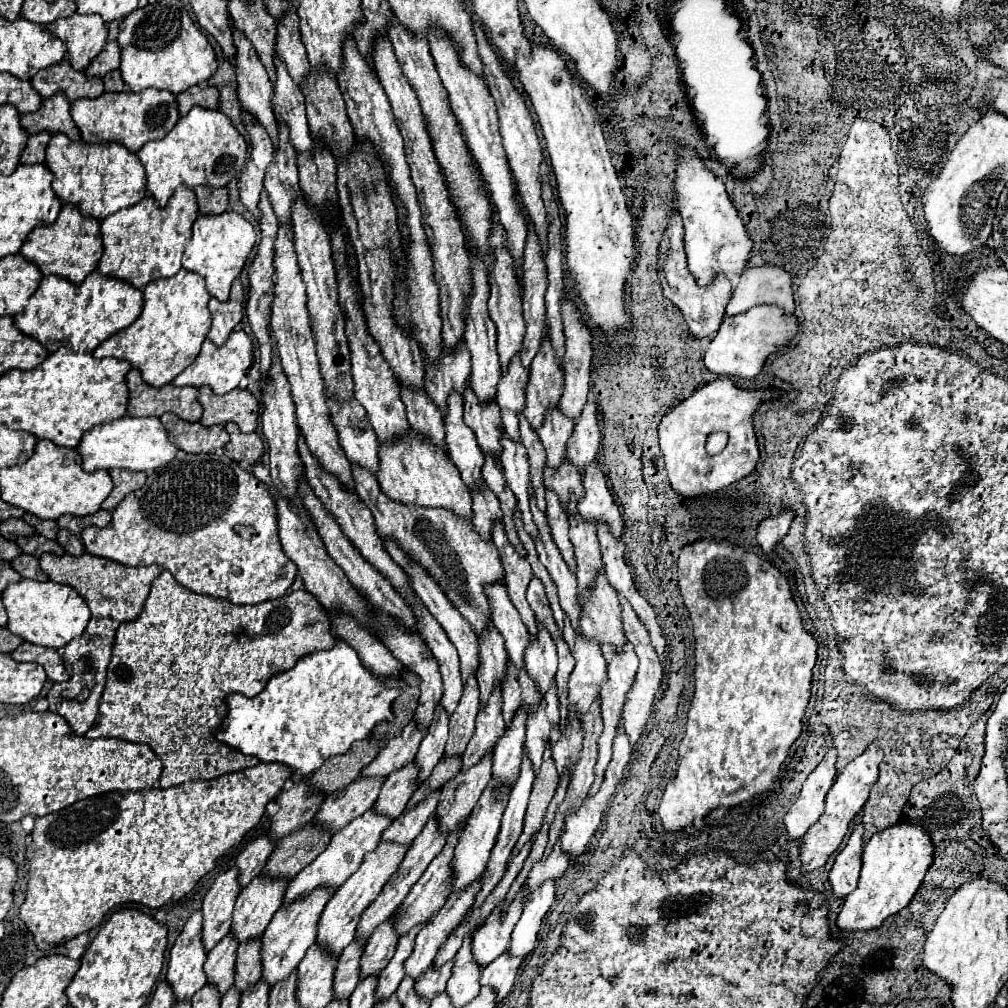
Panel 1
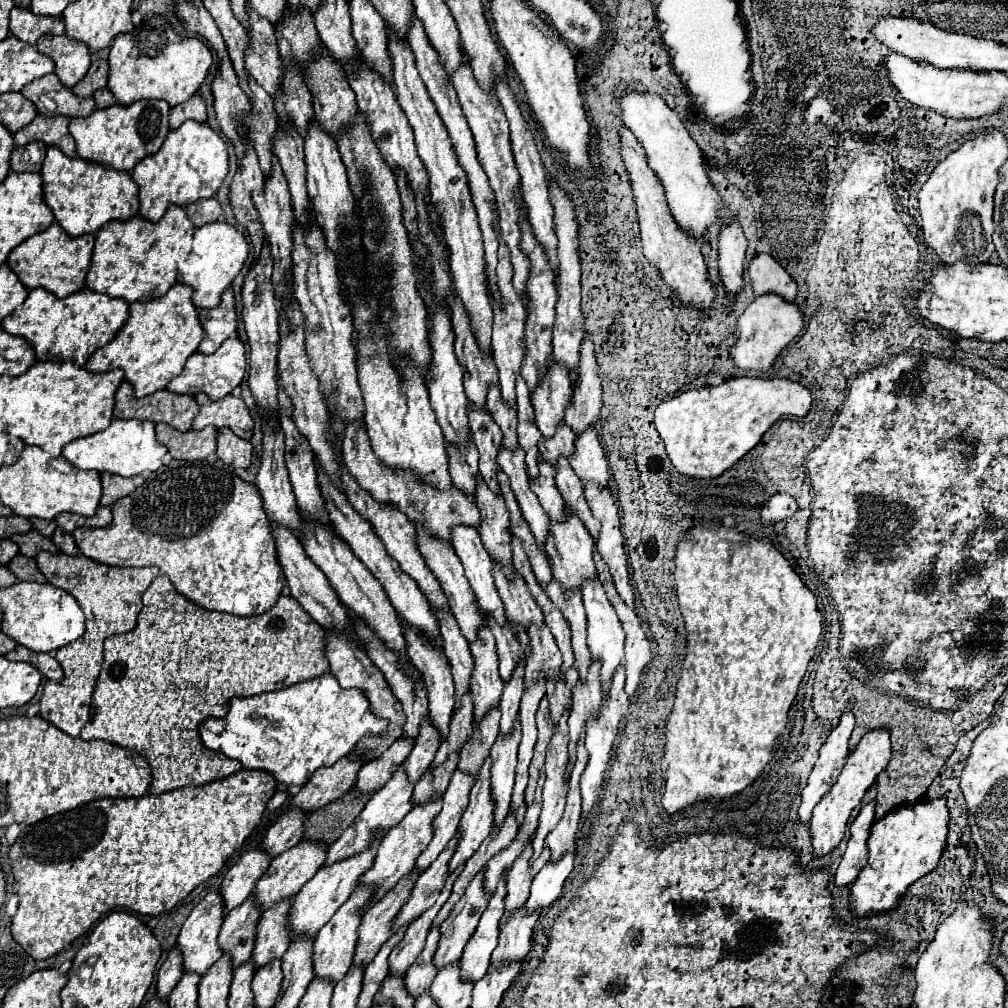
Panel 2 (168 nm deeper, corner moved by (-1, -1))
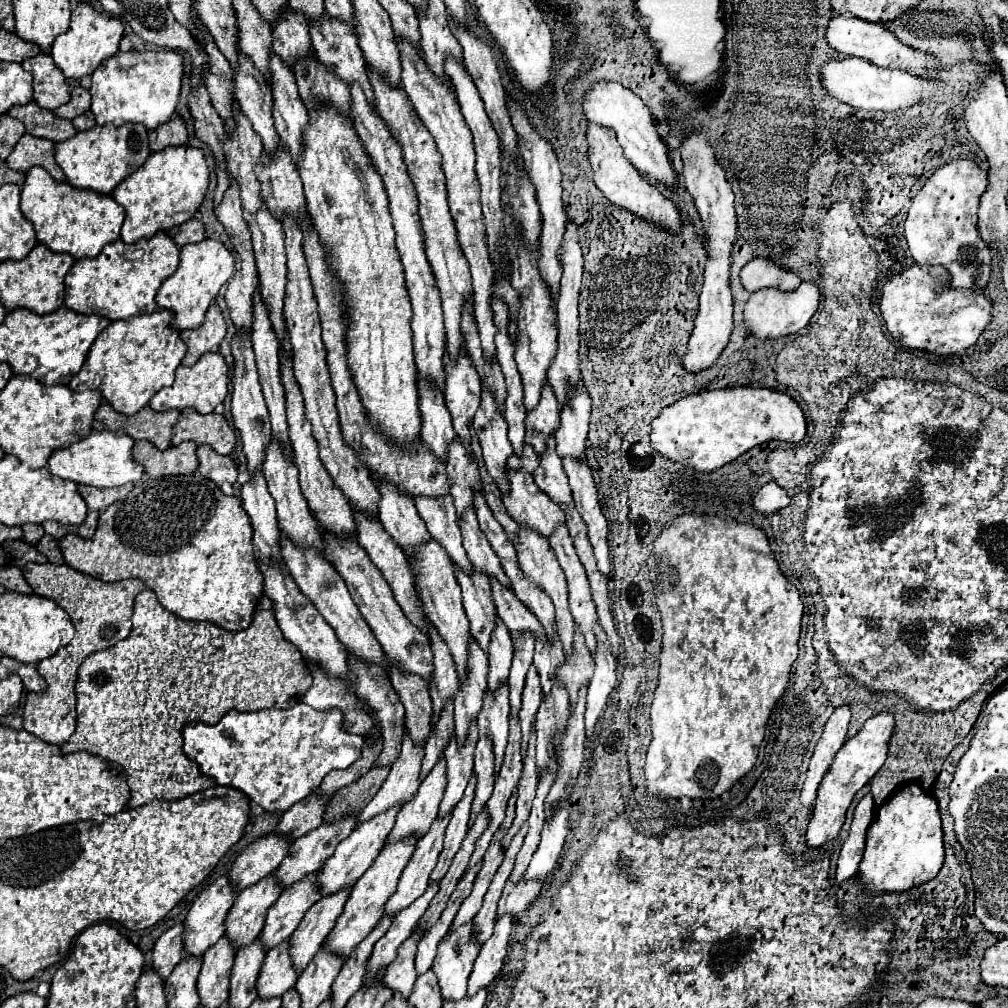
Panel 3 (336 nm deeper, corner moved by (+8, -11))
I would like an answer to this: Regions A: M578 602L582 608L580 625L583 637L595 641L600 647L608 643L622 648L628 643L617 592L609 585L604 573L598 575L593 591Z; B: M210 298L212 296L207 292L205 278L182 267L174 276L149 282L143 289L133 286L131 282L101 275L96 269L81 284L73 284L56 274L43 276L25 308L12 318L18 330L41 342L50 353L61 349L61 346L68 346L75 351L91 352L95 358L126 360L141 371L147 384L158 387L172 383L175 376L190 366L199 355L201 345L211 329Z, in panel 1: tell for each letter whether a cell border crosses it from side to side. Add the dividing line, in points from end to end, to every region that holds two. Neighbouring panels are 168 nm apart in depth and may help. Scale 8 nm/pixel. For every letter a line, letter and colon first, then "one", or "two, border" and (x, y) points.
A: one
B: two, border (143, 289), (143, 304), (137, 317), (126, 327), (107, 337), (93, 352)

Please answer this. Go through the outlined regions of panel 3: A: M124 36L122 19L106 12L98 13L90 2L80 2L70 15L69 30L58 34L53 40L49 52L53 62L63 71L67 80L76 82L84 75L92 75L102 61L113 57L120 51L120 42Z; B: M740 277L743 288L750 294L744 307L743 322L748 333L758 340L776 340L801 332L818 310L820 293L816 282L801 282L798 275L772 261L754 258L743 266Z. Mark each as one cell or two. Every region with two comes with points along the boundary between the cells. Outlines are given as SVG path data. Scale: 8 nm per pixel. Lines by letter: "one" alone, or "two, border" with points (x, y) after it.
A: one
B: two, border (802, 282), (793, 290), (781, 291), (778, 288), (766, 287), (750, 294)

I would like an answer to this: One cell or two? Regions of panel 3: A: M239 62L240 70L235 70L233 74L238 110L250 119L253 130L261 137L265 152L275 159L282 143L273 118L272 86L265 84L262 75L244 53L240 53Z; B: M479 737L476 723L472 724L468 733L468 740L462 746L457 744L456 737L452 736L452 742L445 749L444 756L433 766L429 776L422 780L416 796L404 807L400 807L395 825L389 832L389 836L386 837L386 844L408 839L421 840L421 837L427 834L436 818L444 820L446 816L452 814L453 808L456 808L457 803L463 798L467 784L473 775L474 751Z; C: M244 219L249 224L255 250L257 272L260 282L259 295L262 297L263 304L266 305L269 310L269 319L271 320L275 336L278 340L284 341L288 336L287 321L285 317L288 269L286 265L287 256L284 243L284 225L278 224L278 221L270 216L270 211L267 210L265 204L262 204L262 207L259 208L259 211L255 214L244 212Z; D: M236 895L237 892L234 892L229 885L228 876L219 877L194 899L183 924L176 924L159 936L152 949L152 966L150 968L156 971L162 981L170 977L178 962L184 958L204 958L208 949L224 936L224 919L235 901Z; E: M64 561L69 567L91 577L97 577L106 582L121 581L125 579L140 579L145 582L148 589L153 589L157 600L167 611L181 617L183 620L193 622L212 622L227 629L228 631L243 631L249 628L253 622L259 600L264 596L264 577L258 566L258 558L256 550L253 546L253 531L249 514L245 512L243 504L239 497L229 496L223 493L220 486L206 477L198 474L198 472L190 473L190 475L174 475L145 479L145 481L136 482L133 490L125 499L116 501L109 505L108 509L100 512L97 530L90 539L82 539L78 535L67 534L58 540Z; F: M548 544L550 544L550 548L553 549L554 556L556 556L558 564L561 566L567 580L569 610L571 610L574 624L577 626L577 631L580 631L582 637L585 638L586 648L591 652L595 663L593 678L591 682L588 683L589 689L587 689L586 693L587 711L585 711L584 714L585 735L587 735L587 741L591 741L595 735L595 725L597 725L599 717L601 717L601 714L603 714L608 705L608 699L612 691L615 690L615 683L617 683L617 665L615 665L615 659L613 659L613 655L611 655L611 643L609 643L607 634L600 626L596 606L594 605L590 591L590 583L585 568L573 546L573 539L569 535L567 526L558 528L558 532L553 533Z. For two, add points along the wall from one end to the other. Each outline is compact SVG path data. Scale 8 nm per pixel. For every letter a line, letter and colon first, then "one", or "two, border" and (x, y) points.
A: one
B: two, border (444, 756), (445, 785), (442, 799), (438, 805), (437, 817)
C: one
D: two, border (182, 924), (181, 946), (187, 956)
E: one
F: two, border (599, 624), (594, 628), (596, 650), (593, 654)

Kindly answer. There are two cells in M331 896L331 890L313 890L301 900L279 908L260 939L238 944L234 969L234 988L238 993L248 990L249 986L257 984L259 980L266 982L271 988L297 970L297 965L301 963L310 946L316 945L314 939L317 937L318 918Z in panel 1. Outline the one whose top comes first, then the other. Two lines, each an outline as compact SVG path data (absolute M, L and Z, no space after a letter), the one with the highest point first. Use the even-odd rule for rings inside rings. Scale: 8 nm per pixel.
M318 888L301 900L296 900L289 906L282 906L271 918L265 932L260 936L261 978L270 988L289 978L289 975L297 970L297 965L301 963L310 946L316 945L314 939L317 937L318 918L331 896L331 890Z
M260 939L238 944L234 969L234 988L238 993L243 993L249 986L262 980L260 949Z

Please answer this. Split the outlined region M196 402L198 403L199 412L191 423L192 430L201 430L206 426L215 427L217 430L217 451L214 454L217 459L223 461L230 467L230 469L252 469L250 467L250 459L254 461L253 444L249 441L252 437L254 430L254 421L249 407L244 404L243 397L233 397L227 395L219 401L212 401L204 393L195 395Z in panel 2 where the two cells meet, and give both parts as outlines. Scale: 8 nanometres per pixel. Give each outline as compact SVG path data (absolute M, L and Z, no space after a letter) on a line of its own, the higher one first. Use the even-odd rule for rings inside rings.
M204 393L195 395L199 412L191 423L192 430L201 430L206 426L217 429L228 428L240 439L250 440L254 430L254 421L243 397L227 395L219 401L212 401Z
M228 428L217 429L217 459L223 461L230 469L252 469L250 459L254 461L253 444L249 440L240 439Z

